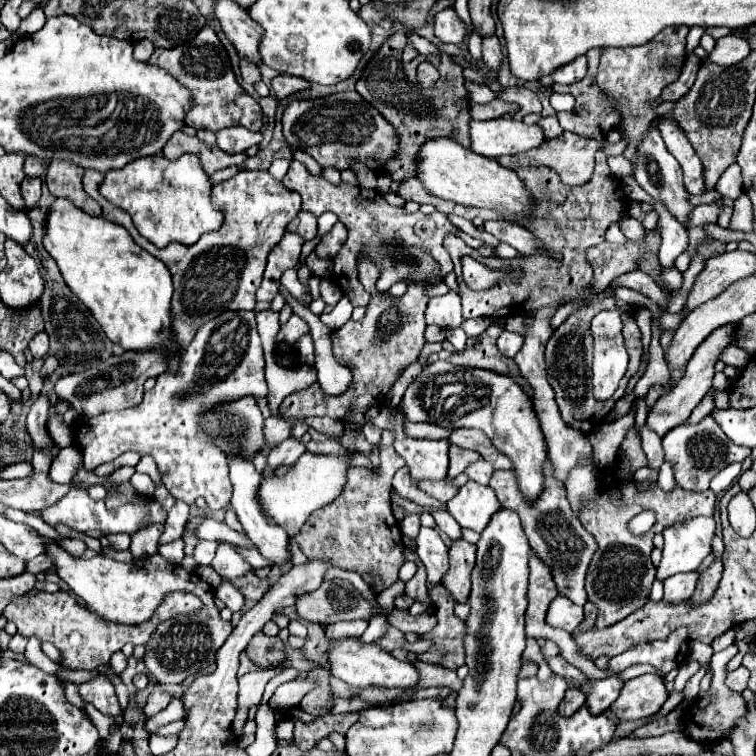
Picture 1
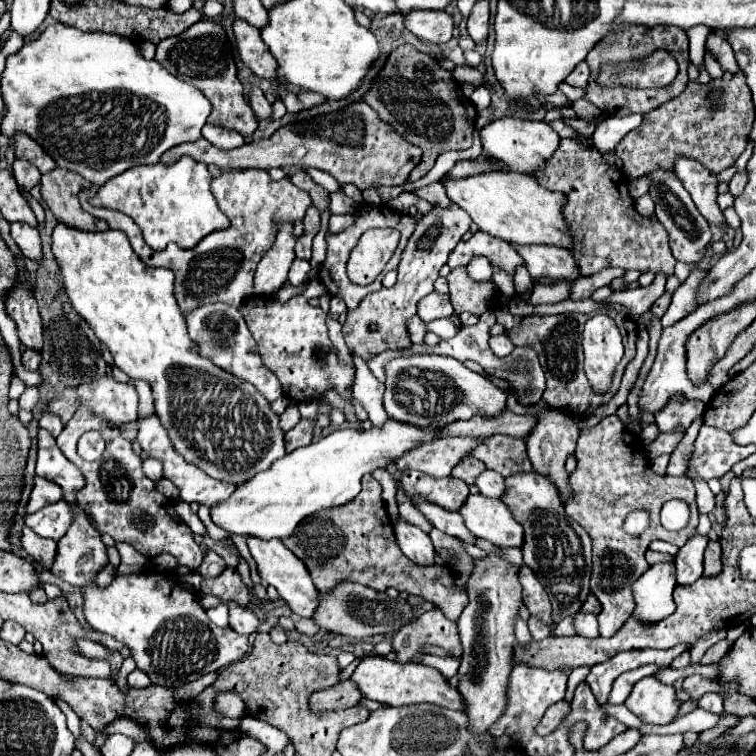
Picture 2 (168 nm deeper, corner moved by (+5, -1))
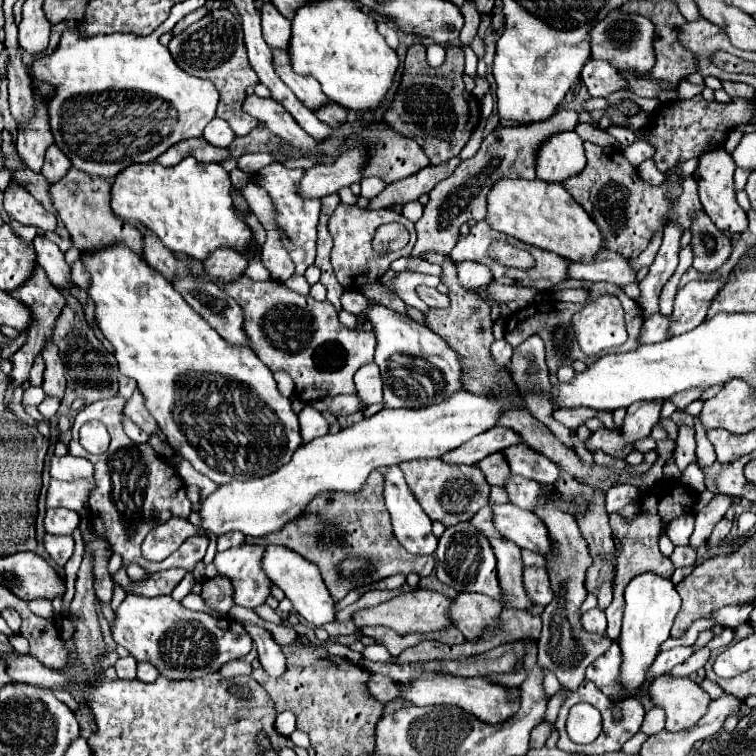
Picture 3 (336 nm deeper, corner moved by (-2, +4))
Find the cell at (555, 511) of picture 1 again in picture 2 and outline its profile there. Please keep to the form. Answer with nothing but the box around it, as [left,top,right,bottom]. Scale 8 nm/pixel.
[500,471,592,625]

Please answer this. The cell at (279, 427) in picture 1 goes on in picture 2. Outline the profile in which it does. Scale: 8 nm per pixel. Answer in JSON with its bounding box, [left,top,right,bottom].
[280,407,300,433]

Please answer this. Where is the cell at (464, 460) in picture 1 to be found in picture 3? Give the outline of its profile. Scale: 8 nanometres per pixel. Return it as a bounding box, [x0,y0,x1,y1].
[477,452,511,486]

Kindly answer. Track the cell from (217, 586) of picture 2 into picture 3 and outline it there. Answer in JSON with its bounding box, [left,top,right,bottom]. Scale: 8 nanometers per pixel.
[201,576,233,616]

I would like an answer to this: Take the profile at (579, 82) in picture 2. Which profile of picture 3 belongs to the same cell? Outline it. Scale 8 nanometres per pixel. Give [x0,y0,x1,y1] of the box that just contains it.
[581,60,629,98]

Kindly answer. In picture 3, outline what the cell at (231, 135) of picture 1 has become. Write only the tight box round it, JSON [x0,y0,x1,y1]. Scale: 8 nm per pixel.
[203,118,235,148]

